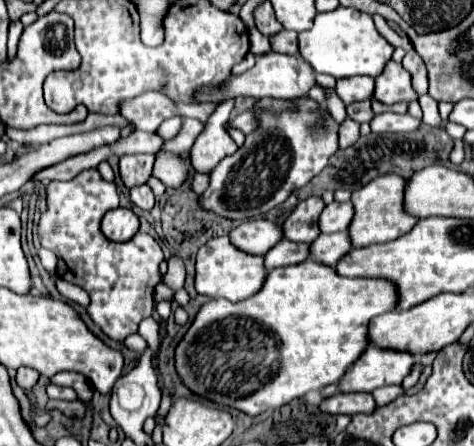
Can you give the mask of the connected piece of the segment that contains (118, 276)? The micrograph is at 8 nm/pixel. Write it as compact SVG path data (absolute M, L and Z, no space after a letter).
M95 167L81 171L71 181L53 181L47 187L47 211L39 221L39 239L59 257L57 275L91 295L87 311L93 321L111 339L123 341L137 333L141 319L153 311L153 291L163 281L159 271L163 251L151 235L141 232L124 243L109 241L99 229L109 207L119 207L117 187L113 181L105 181Z

